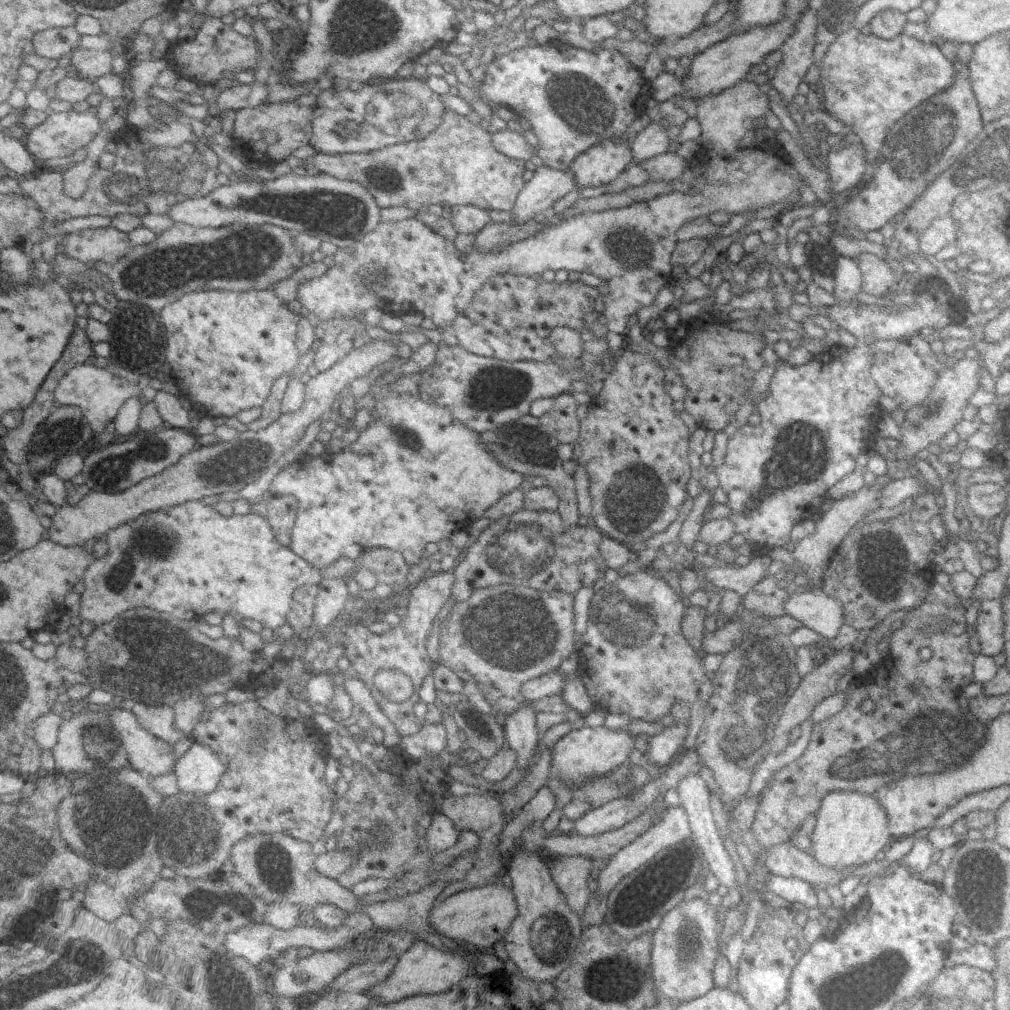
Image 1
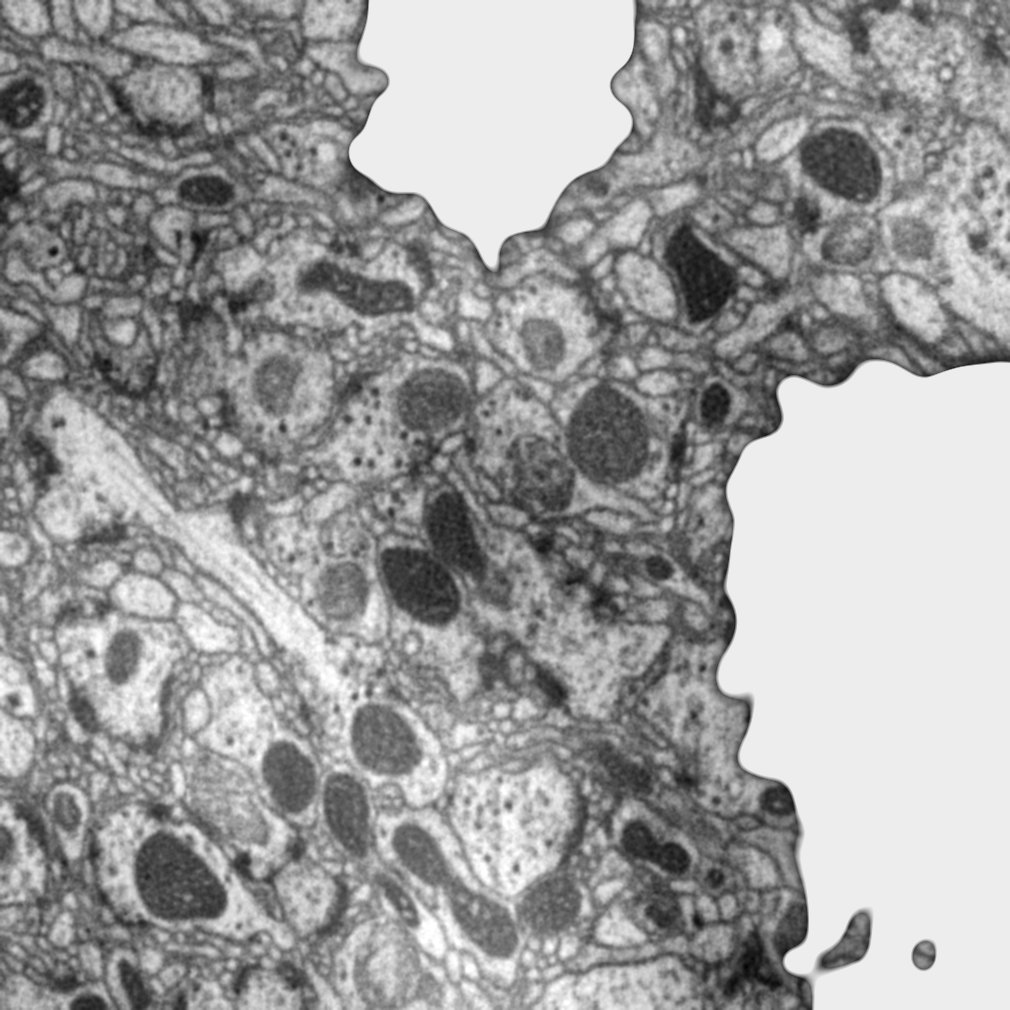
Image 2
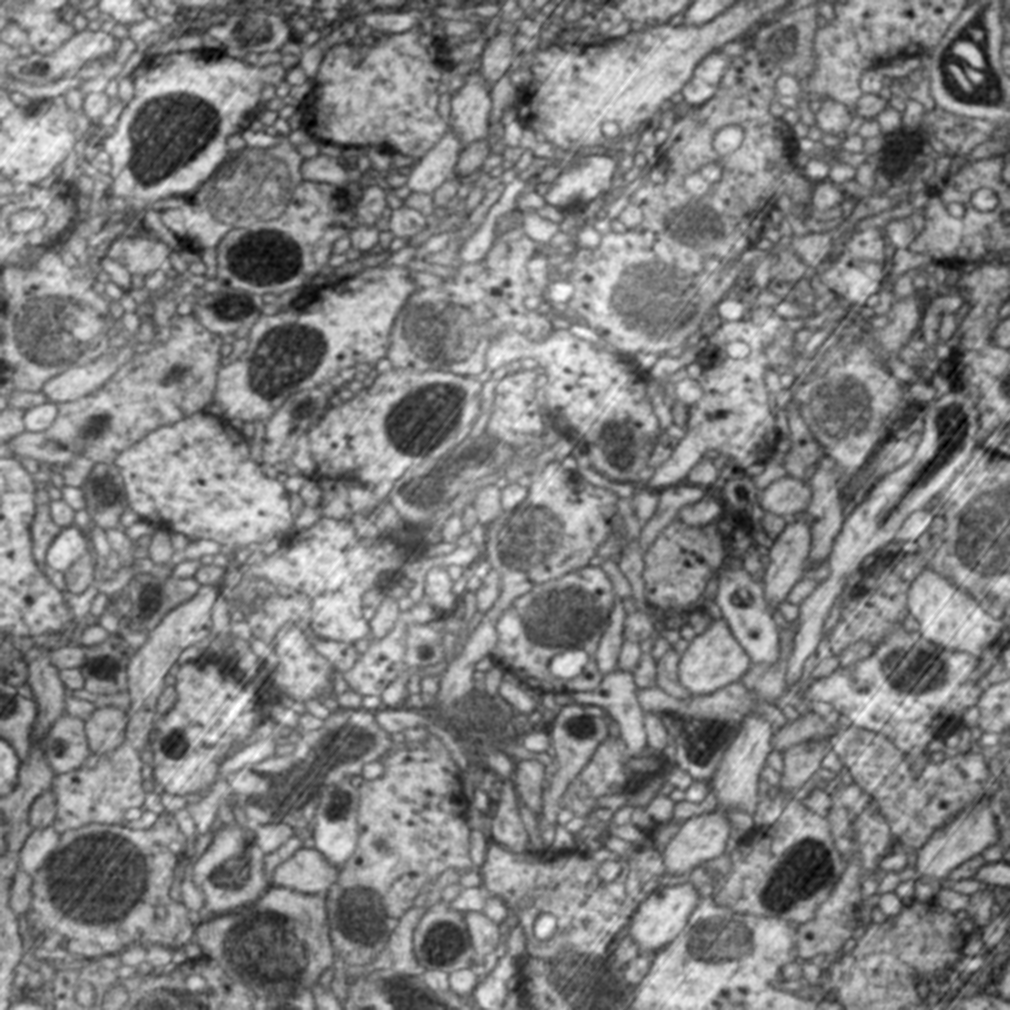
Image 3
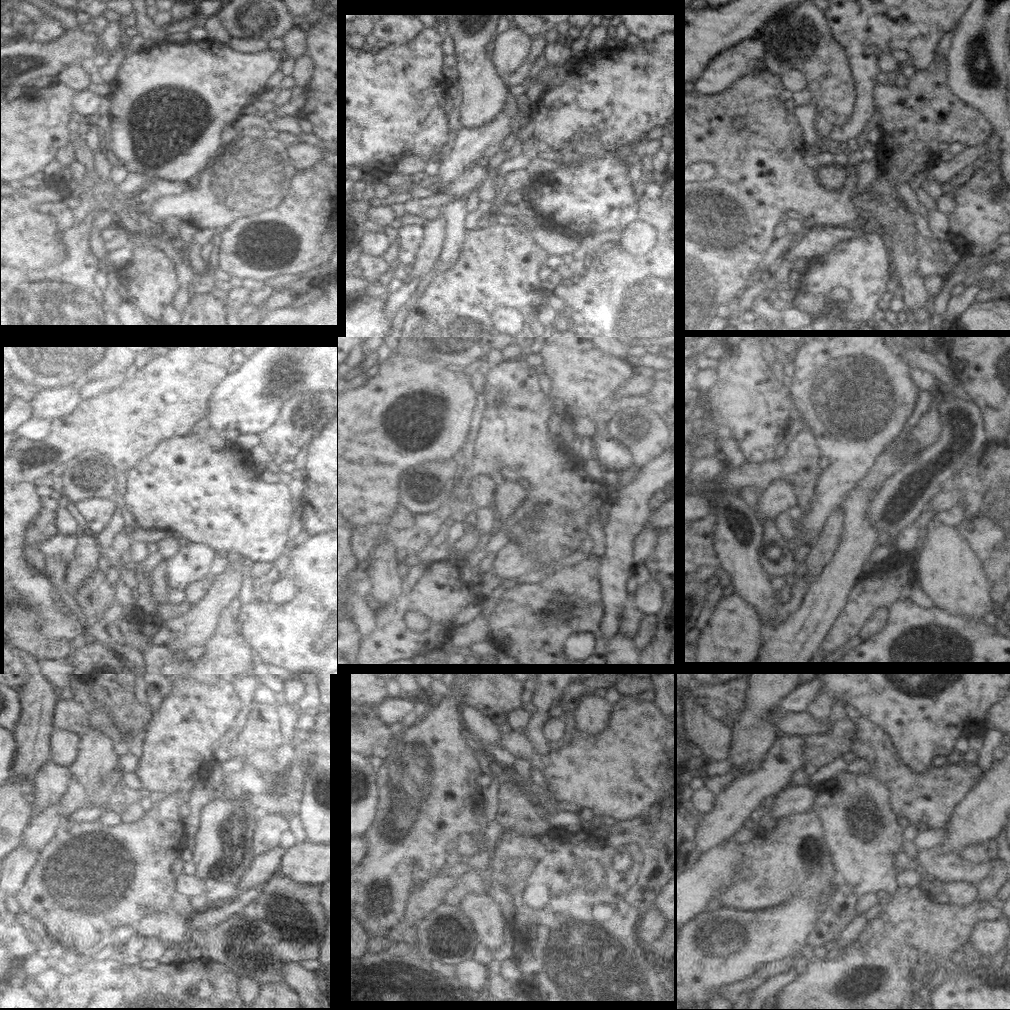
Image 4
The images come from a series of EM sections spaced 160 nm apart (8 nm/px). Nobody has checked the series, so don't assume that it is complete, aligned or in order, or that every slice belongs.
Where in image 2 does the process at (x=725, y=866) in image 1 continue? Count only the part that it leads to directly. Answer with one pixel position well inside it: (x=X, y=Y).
(x=624, y=229)

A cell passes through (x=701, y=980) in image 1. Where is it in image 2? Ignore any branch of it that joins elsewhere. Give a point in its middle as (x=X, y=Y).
(x=774, y=143)

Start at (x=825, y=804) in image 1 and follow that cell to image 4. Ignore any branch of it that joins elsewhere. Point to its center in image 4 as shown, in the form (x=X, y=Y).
(x=949, y=572)

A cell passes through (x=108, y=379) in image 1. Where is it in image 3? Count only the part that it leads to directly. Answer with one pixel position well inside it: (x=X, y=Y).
(x=72, y=545)

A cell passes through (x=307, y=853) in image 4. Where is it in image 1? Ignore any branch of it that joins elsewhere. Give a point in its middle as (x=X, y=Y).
(x=153, y=758)

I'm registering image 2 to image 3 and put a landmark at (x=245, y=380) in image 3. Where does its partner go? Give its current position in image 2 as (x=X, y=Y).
(x=414, y=779)

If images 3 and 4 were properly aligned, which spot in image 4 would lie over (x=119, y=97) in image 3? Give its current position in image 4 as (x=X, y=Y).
(x=119, y=85)

